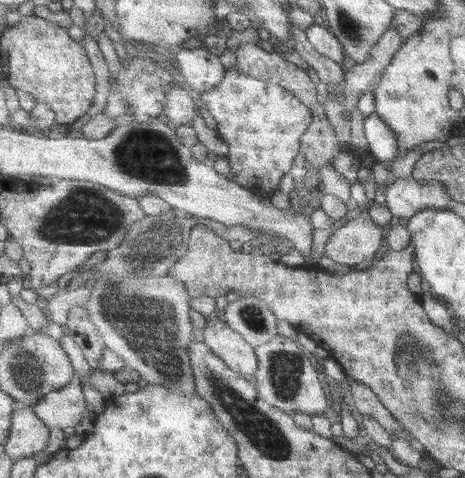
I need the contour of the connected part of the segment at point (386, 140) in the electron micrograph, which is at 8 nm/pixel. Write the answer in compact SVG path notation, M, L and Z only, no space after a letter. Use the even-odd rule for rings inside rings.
M376 111L364 119L363 127L369 149L378 162L392 162L399 152L399 135Z

